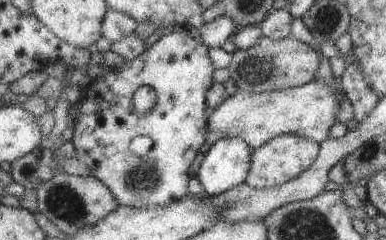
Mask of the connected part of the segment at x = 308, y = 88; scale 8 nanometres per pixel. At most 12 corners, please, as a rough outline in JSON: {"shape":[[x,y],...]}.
{"shape":[[317,80],[238,90],[210,111],[208,142],[259,149],[292,133],[321,145],[340,96]]}

